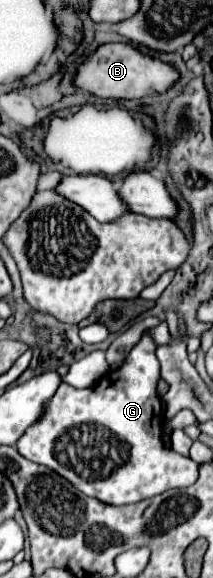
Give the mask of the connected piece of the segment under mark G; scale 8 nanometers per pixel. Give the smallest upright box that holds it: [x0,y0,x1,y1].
[17,331,197,505]

